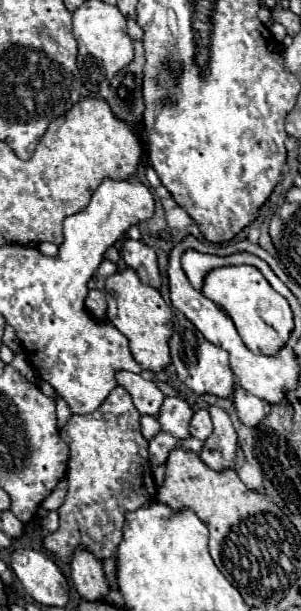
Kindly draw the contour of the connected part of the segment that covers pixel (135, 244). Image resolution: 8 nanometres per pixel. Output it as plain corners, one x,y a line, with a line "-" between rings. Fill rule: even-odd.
125,239
121,245
121,257
131,269
137,271
137,275
141,277
143,283
147,283
151,287
159,287
161,281
159,281
157,257
149,245
145,245
143,241

